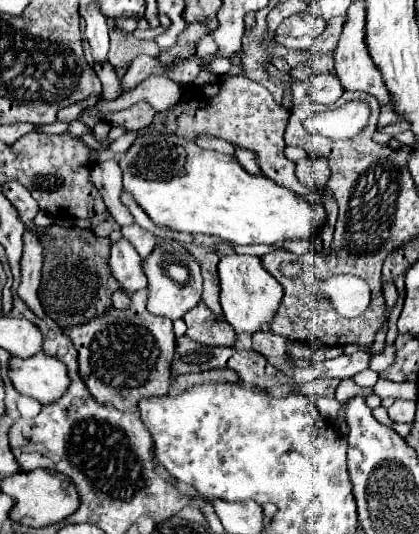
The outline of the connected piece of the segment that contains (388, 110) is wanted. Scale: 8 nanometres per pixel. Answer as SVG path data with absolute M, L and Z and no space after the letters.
M389 99L389 103L381 109L381 115L379 115L379 123L377 123L377 127L383 129L383 127L387 127L387 125L391 125L391 123L395 123L395 121L399 121L399 117L395 117L393 101Z

